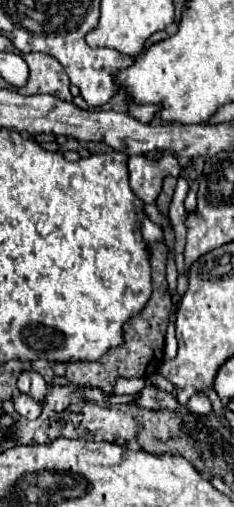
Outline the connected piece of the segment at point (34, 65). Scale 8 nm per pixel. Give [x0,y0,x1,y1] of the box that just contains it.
[17,53,73,101]

